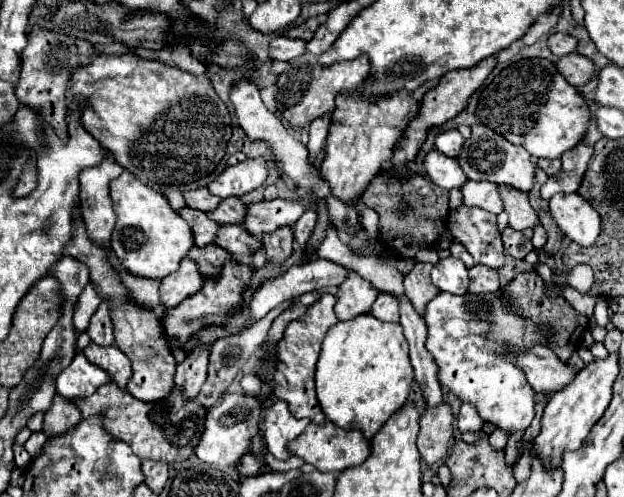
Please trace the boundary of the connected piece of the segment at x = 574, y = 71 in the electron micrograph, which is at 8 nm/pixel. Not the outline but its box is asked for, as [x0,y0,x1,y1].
[556,53,594,87]

